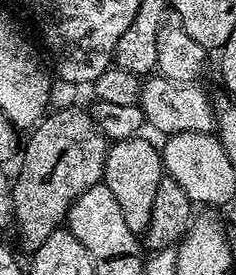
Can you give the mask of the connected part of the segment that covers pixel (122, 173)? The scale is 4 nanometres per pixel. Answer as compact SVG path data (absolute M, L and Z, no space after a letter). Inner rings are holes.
M141 135L114 140L108 146L105 155L105 176L103 184L109 188L111 195L119 199L119 211L127 219L127 227L138 235L144 234L151 223L151 203L155 203L155 191L163 176L163 166L158 146L144 141Z

